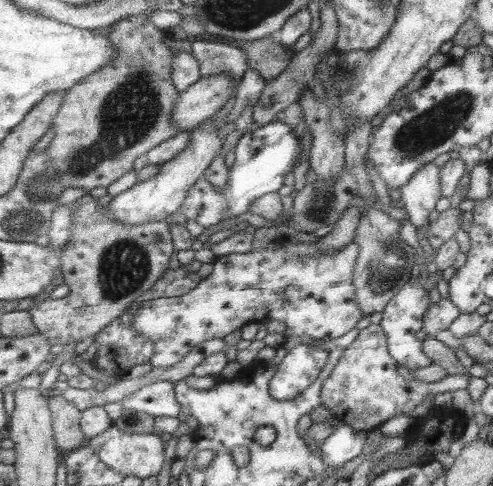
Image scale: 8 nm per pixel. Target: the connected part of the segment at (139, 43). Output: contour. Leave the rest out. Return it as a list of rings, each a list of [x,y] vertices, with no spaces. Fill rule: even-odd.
[[[149,11],[148,13],[138,14],[136,16],[128,16],[128,18],[124,18],[124,20],[118,20],[116,24],[110,24],[111,32],[108,35],[108,39],[110,39],[112,45],[118,49],[118,56],[116,56],[110,64],[106,64],[106,66],[100,68],[100,70],[92,72],[91,76],[86,76],[79,84],[76,84],[74,88],[68,91],[66,101],[64,101],[64,105],[62,105],[62,109],[60,109],[60,113],[58,113],[58,117],[56,117],[56,121],[54,121],[53,124],[52,129],[54,129],[57,134],[49,146],[50,158],[52,158],[52,162],[54,162],[52,166],[56,166],[56,168],[60,170],[60,176],[62,176],[60,177],[60,182],[62,182],[66,188],[72,188],[72,186],[74,186],[76,188],[86,188],[86,190],[90,191],[97,186],[108,187],[112,182],[116,182],[118,178],[133,169],[134,160],[136,160],[136,158],[145,156],[149,150],[152,150],[152,148],[158,146],[158,144],[164,142],[164,140],[180,132],[176,126],[172,126],[172,109],[174,109],[174,103],[176,103],[180,92],[178,92],[172,82],[172,57],[174,57],[174,49],[168,48],[164,43],[164,38],[170,37],[170,32],[152,24],[149,15],[151,12],[156,11]]]

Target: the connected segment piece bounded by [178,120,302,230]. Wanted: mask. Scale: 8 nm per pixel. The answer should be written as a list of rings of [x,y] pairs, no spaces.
[[[278,120],[243,134],[234,149],[236,157],[229,170],[228,183],[224,185],[224,189],[216,191],[214,185],[210,184],[208,180],[198,179],[190,187],[190,191],[178,211],[184,214],[187,220],[195,220],[206,230],[218,225],[227,217],[245,216],[249,212],[250,206],[258,198],[270,192],[278,192],[284,186],[286,174],[293,170],[294,164],[298,158],[301,158],[302,152],[300,141],[294,133],[294,127]]]

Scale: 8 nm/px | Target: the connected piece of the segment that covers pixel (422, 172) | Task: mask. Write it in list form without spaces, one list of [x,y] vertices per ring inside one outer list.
[[[428,162],[414,172],[414,176],[400,186],[405,210],[417,230],[429,225],[429,215],[436,209],[440,197],[440,169],[434,162]]]

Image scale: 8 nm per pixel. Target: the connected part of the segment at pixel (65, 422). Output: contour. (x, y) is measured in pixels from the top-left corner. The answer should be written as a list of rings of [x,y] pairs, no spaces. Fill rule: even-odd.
[[[64,392],[53,394],[50,399],[55,416],[57,443],[66,452],[82,447],[87,439],[80,426],[82,411],[76,408],[76,403],[66,400]]]

